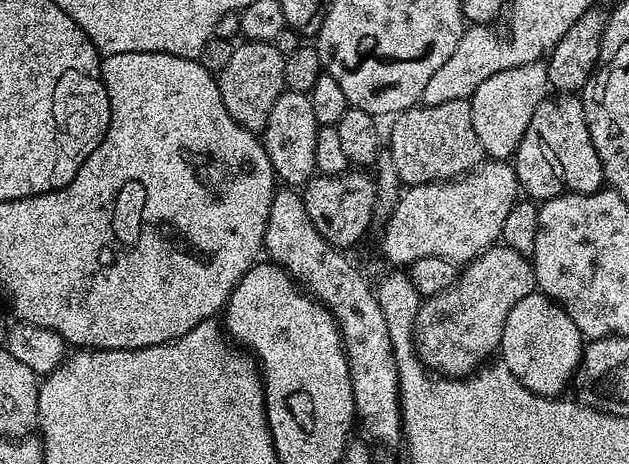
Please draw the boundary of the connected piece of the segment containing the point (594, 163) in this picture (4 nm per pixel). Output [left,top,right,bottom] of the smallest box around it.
[513,95,605,203]

